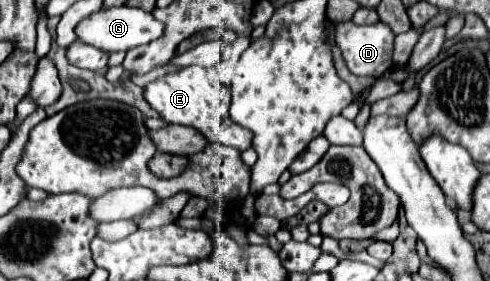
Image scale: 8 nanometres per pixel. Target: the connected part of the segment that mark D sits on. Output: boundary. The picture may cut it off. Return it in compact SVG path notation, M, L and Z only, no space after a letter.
M351 20L345 24L335 24L335 42L341 48L341 54L349 72L355 76L383 76L387 70L391 70L393 40L395 40L393 30L383 22L371 24L371 26L357 26Z

